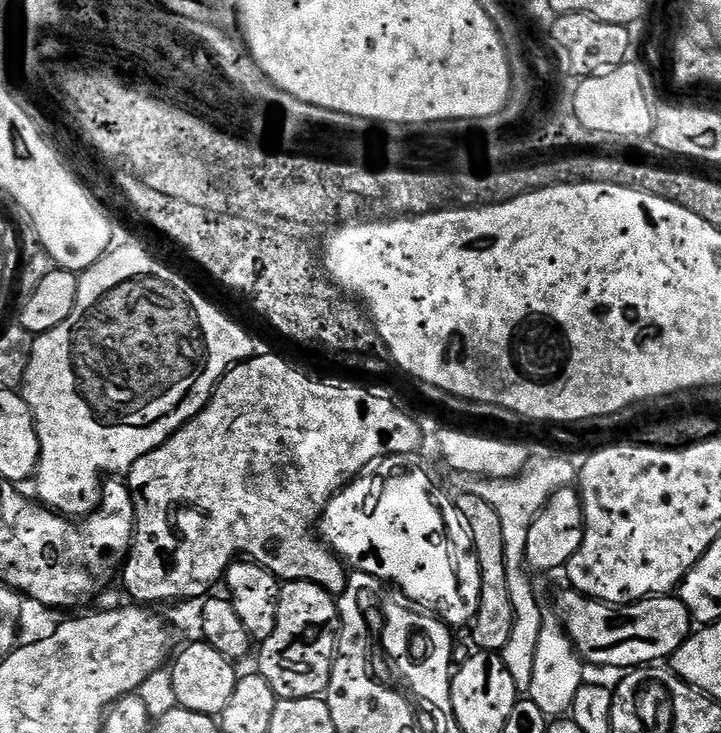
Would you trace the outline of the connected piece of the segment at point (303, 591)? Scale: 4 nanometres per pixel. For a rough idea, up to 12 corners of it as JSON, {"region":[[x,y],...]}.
{"region":[[281,583],[258,671],[277,701],[328,690],[337,597]]}

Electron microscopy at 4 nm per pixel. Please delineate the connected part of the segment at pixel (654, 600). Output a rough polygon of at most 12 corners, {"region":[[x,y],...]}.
{"region":[[575,590],[555,611],[579,657],[631,670],[694,631],[679,595],[604,604]]}

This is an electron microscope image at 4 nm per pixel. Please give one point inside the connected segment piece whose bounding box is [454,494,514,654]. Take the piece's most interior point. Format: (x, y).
(495, 613)

